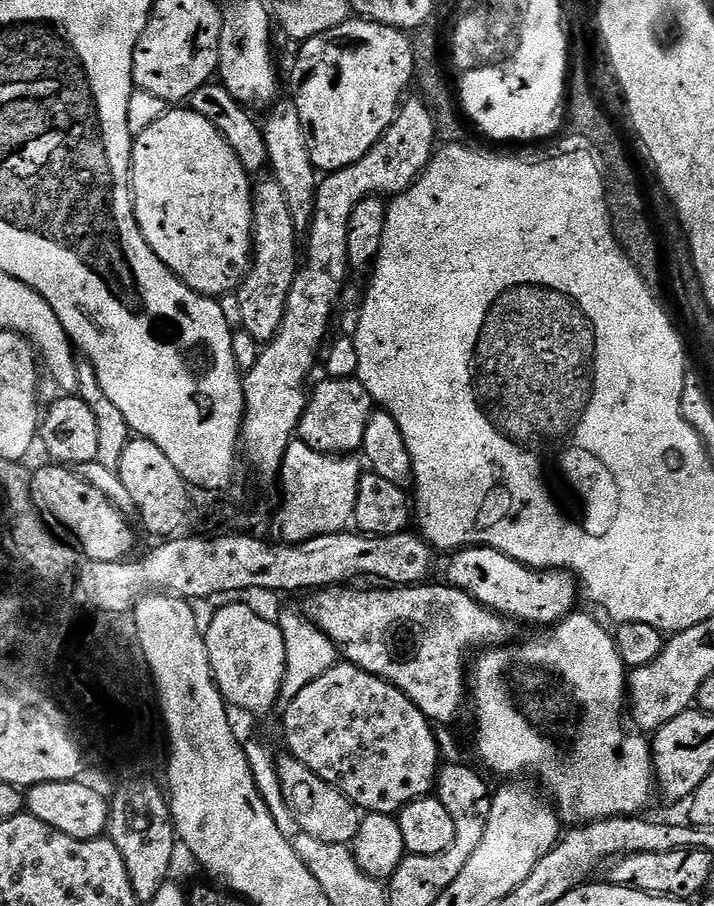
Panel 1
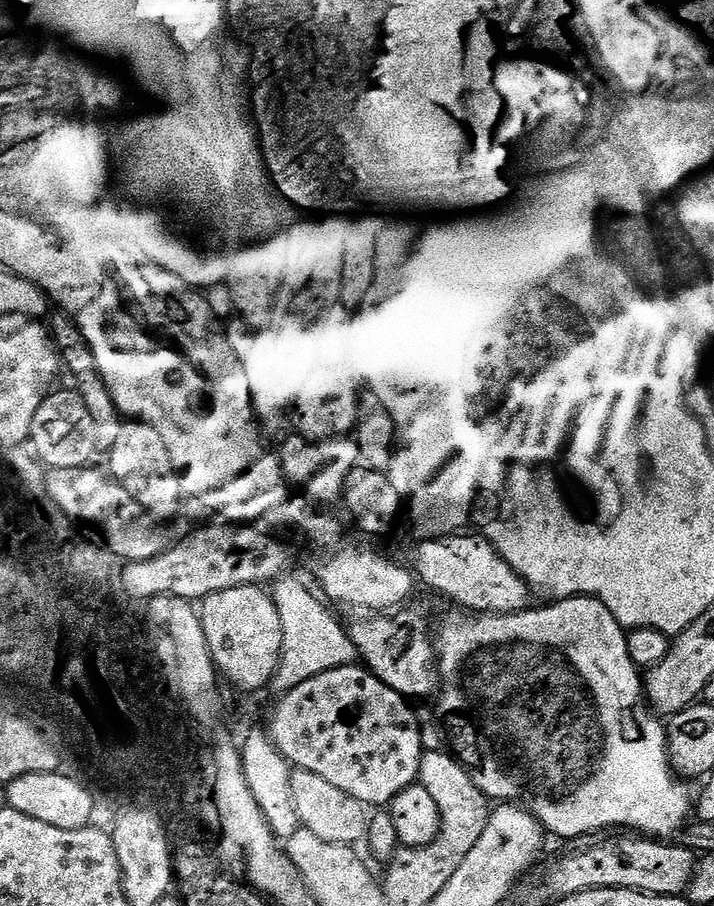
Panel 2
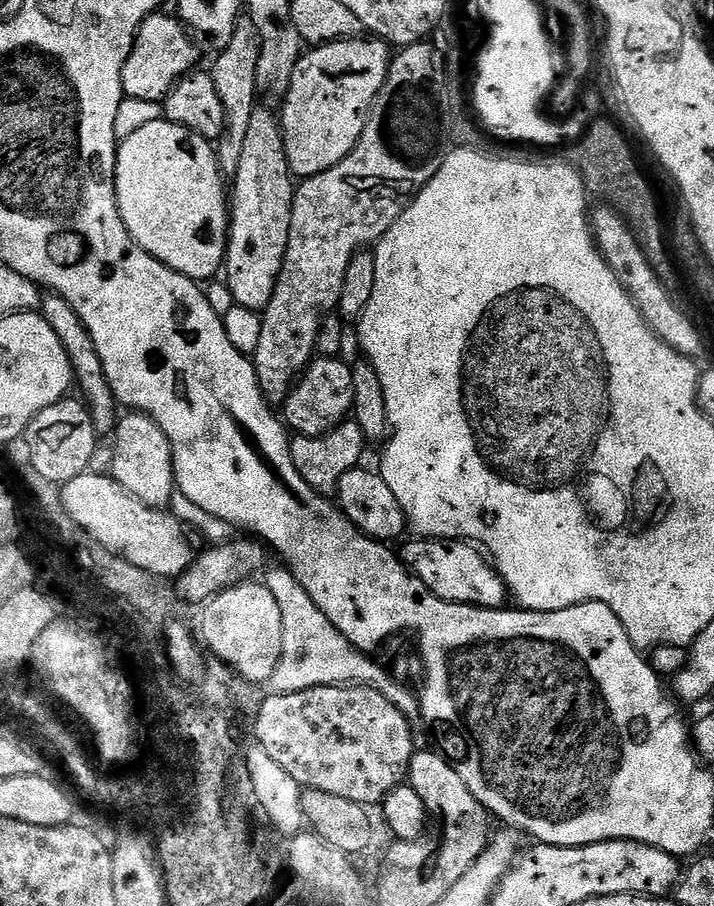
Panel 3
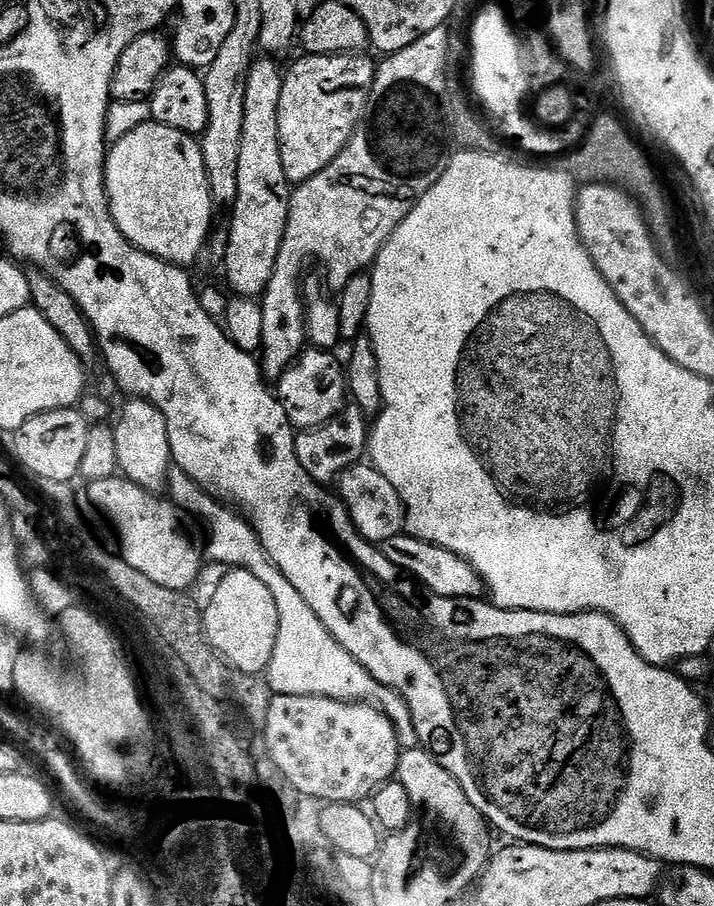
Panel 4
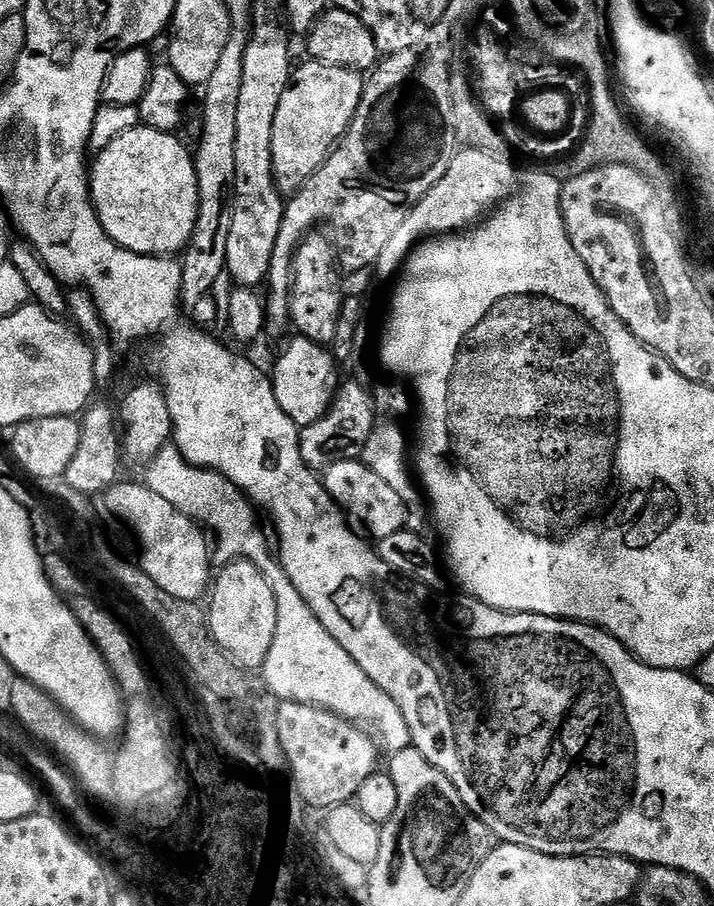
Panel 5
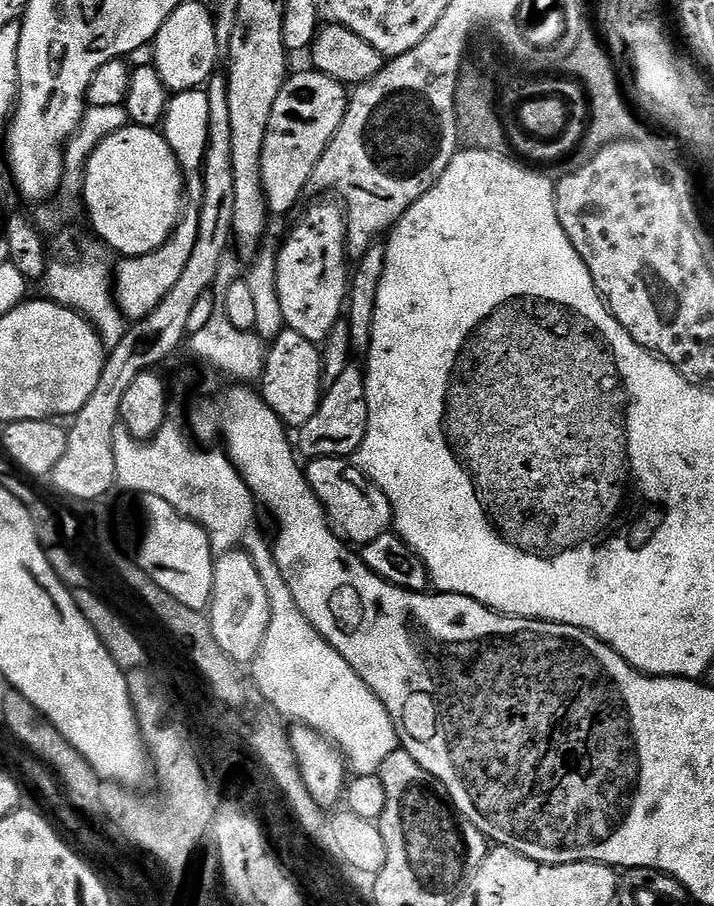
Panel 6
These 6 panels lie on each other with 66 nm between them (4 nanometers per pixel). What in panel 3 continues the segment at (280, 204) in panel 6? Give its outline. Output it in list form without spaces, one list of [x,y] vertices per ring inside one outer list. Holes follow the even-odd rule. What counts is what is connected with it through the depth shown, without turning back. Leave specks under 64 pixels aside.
[[[339,43],[322,44],[305,51],[287,77],[288,93],[284,96],[284,105],[278,108],[280,133],[284,136],[286,162],[293,177],[307,178],[317,176],[342,162],[350,150],[362,138],[366,126],[368,111],[372,109],[374,98],[382,90],[388,77],[389,57],[379,56],[376,52],[359,52],[352,48],[343,52]]]

